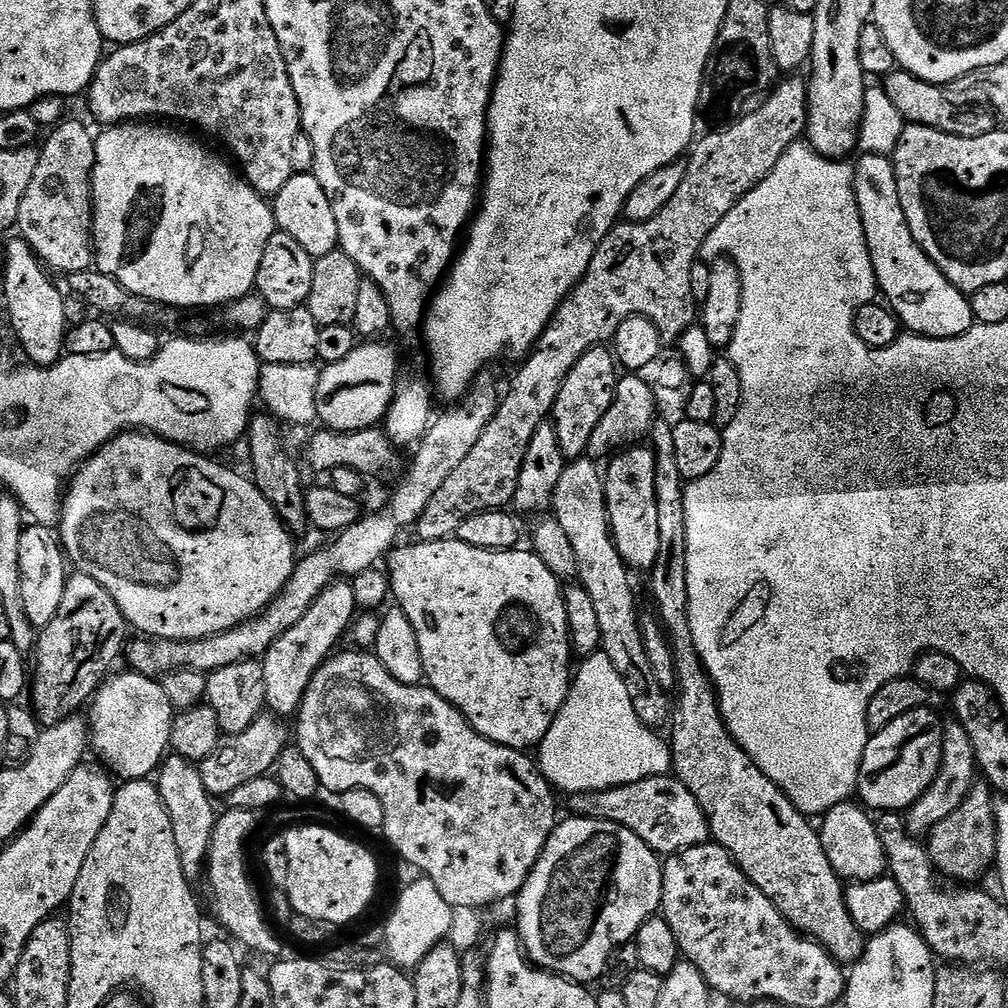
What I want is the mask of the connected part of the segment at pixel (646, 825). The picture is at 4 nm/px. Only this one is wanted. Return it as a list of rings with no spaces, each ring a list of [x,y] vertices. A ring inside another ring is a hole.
[[[671,775],[646,777],[645,780],[630,785],[618,785],[616,788],[602,789],[600,792],[577,792],[567,797],[569,813],[585,816],[587,820],[609,820],[615,824],[626,826],[626,830],[634,830],[646,846],[650,846],[657,854],[671,854],[679,852],[694,844],[709,843],[708,820],[703,810],[698,806],[694,794],[686,790],[686,786],[679,778]]]

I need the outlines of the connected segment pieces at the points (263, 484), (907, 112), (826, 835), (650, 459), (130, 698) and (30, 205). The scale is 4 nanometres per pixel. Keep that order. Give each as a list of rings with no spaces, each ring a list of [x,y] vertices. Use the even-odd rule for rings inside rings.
[[[265,414],[253,415],[249,421],[246,441],[252,462],[252,481],[260,493],[272,503],[275,512],[283,521],[284,527],[294,536],[299,537],[298,546],[303,553],[316,552],[322,545],[324,534],[315,527],[310,527],[310,519],[306,510],[304,485],[302,486],[297,464],[284,450],[284,444],[278,432],[279,423],[275,417]]]
[[[903,70],[889,72],[883,77],[882,87],[894,110],[898,110],[898,114],[902,114],[908,124],[921,124],[927,128],[937,128],[939,132],[949,132],[966,138],[997,131],[998,117],[991,108],[979,108],[973,104],[955,105],[950,102],[950,98],[946,98],[941,85],[920,80]]]
[[[852,803],[835,804],[823,813],[818,831],[822,850],[826,850],[826,858],[830,858],[830,866],[834,866],[841,881],[864,884],[867,880],[879,880],[885,875],[888,855],[884,853],[877,821],[871,820],[867,816],[869,813],[859,803]]]
[[[629,447],[627,450],[613,455],[607,461],[607,464],[609,463],[608,472],[606,468],[603,473],[604,500],[608,503],[608,524],[612,528],[612,539],[616,542],[616,549],[620,557],[629,569],[645,568],[645,570],[651,570],[654,568],[659,554],[658,502],[655,496],[656,453],[651,447],[638,447]]]
[[[131,670],[124,671],[124,674],[120,674],[118,676],[111,675],[99,688],[97,691],[92,707],[94,706],[94,714],[92,716],[93,722],[90,722],[90,734],[92,737],[92,744],[94,748],[98,748],[101,754],[113,765],[111,771],[117,776],[120,776],[119,779],[123,781],[129,780],[140,780],[147,779],[151,777],[160,766],[169,746],[171,745],[171,732],[172,732],[172,721],[174,719],[174,706],[169,700],[169,696],[166,694],[164,690],[163,683],[160,683],[157,679],[153,677],[144,676],[140,673],[135,673]]]
[[[71,118],[65,119],[59,126],[53,127],[48,141],[43,141],[44,148],[39,149],[40,161],[34,170],[34,178],[30,182],[30,190],[26,190],[26,198],[22,198],[19,235],[36,252],[37,257],[49,269],[57,268],[61,274],[77,272],[93,267],[94,237],[92,235],[92,171],[96,165],[96,141],[94,132],[84,124]]]

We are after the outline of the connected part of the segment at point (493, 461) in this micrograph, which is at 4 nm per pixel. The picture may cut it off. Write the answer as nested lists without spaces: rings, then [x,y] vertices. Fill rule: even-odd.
[[[792,74],[781,79],[755,107],[721,127],[724,128],[721,132],[712,132],[704,137],[701,135],[691,145],[690,155],[686,160],[688,173],[686,178],[682,178],[682,186],[678,186],[678,194],[674,194],[674,198],[670,198],[670,202],[662,210],[658,210],[654,218],[641,224],[620,222],[609,230],[607,238],[596,248],[586,274],[559,305],[534,351],[525,359],[526,364],[517,372],[512,389],[502,396],[496,417],[488,423],[486,430],[482,430],[482,438],[478,438],[474,450],[470,450],[470,454],[462,458],[462,463],[456,467],[454,474],[450,474],[450,478],[442,482],[438,494],[430,498],[430,506],[426,506],[420,521],[414,525],[414,532],[420,535],[417,537],[421,541],[455,537],[458,526],[462,526],[466,518],[495,508],[507,509],[515,501],[518,474],[522,474],[522,462],[526,458],[526,450],[530,450],[530,438],[534,438],[534,430],[538,430],[538,426],[545,424],[551,417],[558,390],[562,390],[562,382],[566,382],[566,376],[578,358],[582,358],[582,354],[592,348],[607,345],[615,337],[618,326],[626,322],[626,318],[648,317],[660,329],[663,339],[672,342],[679,341],[687,328],[693,327],[695,320],[692,319],[695,316],[697,319],[698,304],[692,295],[690,274],[693,266],[698,263],[700,248],[718,226],[718,222],[722,222],[722,218],[730,214],[730,210],[745,194],[760,185],[774,170],[774,166],[778,166],[782,154],[805,135],[808,126],[808,80],[802,77],[800,74]]]

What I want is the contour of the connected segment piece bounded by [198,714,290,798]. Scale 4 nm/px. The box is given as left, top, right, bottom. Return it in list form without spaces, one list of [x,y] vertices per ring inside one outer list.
[[[262,714],[242,734],[228,736],[219,748],[206,759],[199,761],[202,786],[206,786],[208,795],[213,798],[231,797],[238,786],[246,786],[260,776],[268,776],[275,769],[276,759],[289,743],[290,732],[280,728],[281,721],[271,714]]]

